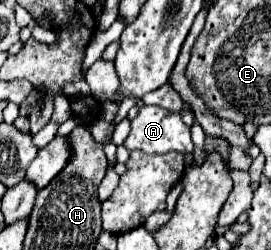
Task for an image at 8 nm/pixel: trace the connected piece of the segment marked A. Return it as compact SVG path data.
M140 106L124 146L128 150L142 150L148 154L166 154L172 150L180 154L194 152L190 128L182 122L180 114L154 106Z

